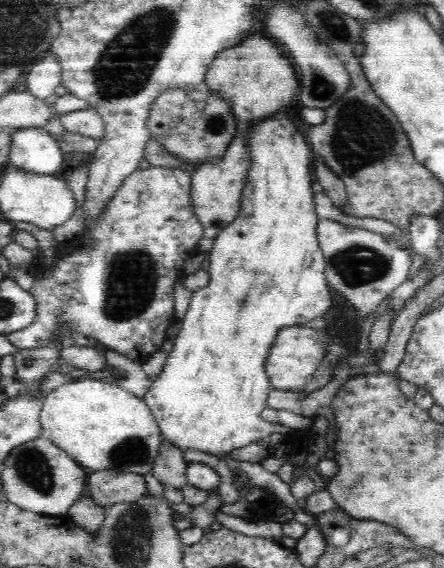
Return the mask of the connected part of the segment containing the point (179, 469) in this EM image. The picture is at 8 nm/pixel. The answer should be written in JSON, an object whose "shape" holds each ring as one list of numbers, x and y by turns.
{"shape":[[163,441,159,446,158,458,152,471,162,486,182,489,187,485,186,471,189,463,184,460,182,453,176,445,168,441]]}

